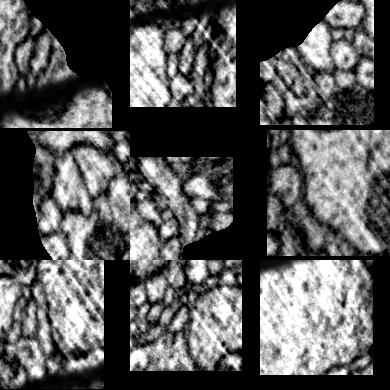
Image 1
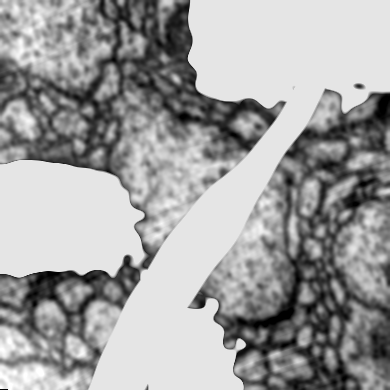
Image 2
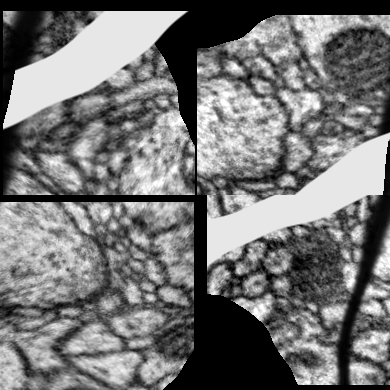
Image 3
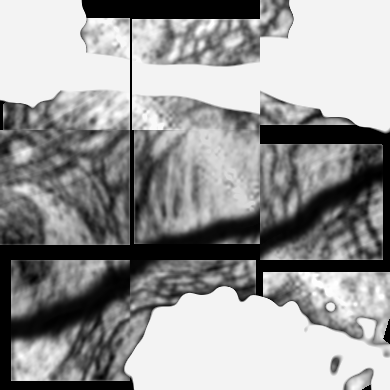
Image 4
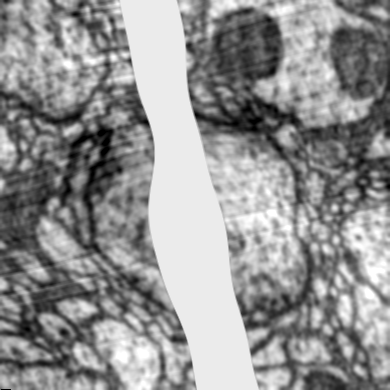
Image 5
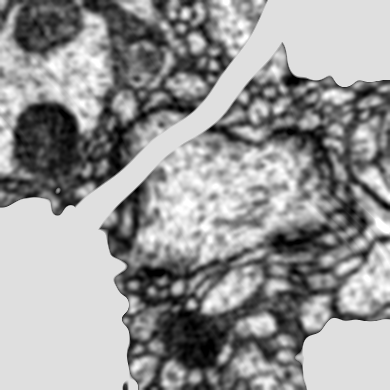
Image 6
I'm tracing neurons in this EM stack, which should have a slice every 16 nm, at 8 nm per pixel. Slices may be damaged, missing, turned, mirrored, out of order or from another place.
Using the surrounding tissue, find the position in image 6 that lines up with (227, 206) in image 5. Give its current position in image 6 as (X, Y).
(218, 212)

